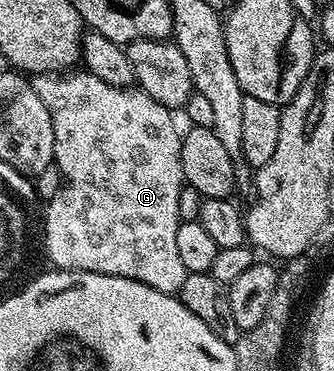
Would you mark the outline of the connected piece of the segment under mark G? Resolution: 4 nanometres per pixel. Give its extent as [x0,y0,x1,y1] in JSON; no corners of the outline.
[31,69,188,296]

